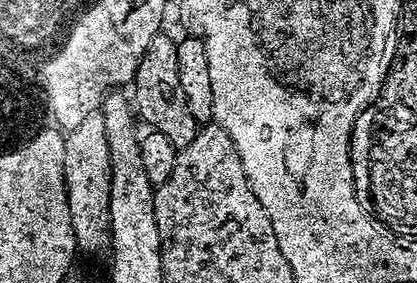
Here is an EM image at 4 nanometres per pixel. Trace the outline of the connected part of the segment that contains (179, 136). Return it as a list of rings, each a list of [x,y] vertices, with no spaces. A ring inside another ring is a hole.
[[[165,35],[151,38],[150,46],[144,51],[131,83],[131,103],[146,129],[165,135],[171,146],[180,150],[195,138],[199,125],[191,118],[191,110],[187,110],[187,98],[183,98],[183,86],[179,83],[177,40]]]

